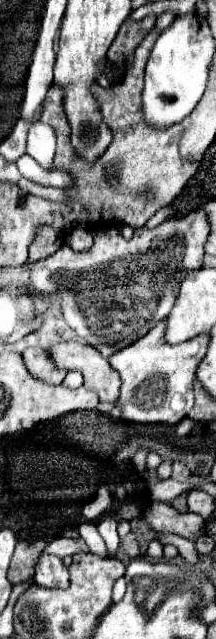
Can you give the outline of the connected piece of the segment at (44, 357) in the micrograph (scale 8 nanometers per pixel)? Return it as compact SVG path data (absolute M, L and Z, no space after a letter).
M27 347L23 351L23 357L25 357L25 365L29 367L31 375L35 375L41 381L47 381L47 383L57 385L67 375L65 369L53 367L53 361L49 357L49 349L43 349L43 347Z

